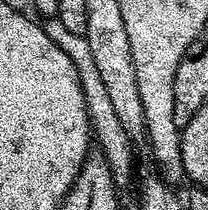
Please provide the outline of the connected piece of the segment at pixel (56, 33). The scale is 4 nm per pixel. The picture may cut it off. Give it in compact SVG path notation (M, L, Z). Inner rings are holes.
M46 18L43 23L46 34L49 35L55 46L64 51L69 59L73 60L77 67L78 79L81 83L83 98L86 101L87 116L91 121L91 128L99 153L106 159L106 165L109 167L110 174L113 175L113 181L116 190L124 191L131 183L133 175L133 149L132 142L125 135L125 129L118 120L114 112L113 103L110 102L110 96L106 93L105 83L102 82L101 75L98 74L97 63L94 62L93 54L90 52L89 43L86 37L74 35L73 31L68 31L62 26L59 18Z

